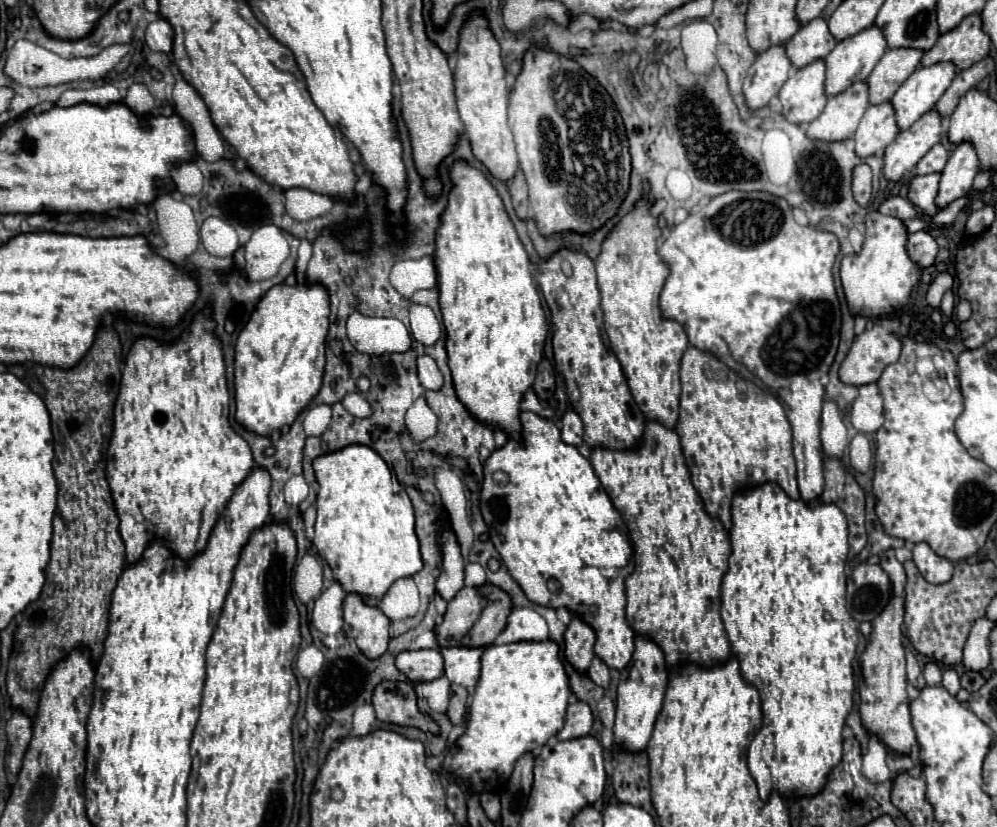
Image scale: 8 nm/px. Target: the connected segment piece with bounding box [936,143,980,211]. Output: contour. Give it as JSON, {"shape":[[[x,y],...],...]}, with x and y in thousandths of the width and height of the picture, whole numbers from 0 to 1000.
{"shape":[[[963,173],[943,209],[943,226],[939,238],[941,255],[949,253],[955,243],[971,236],[981,207],[983,197],[977,178],[973,173]]]}

